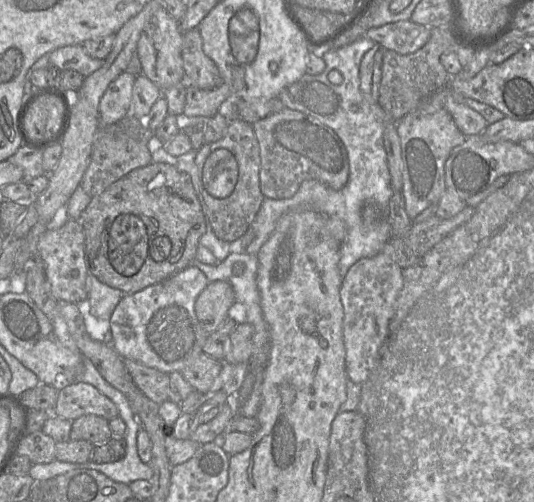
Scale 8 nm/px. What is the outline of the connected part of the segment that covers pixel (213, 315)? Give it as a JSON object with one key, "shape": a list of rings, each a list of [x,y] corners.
{"shape":[[[209,282],[194,305],[197,320],[206,334],[214,332],[228,318],[228,311],[234,303],[236,298],[230,283]]]}

